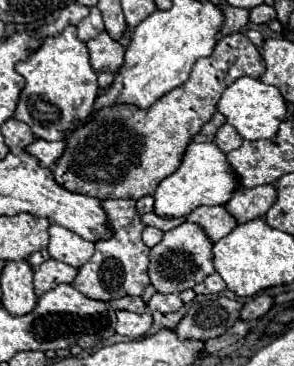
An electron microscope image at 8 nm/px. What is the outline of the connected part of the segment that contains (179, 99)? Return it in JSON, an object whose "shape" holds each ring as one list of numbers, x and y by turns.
{"shape":[[242,32,222,36,218,40,216,48,214,48,214,54,206,56,206,58,200,58,194,64,188,82,184,82,182,86,178,86,178,88,170,90,168,94,164,94,150,108,142,110,142,108,138,108,134,104,112,104,112,106,104,106,104,108,96,110,86,122,82,122,66,138,66,148,64,148,62,156,56,160,56,164,52,168,54,180,62,188,66,188,70,192,94,196,98,200,106,200,106,198,132,198,132,200,140,200,142,196,154,194,156,186,166,176,174,174,180,168,188,144,202,130,202,126,212,120,212,116,216,112,216,104,222,98,222,92,234,80,238,80,242,76,260,78,264,74,264,68,266,66,264,66,264,60,262,60,258,48]]}

